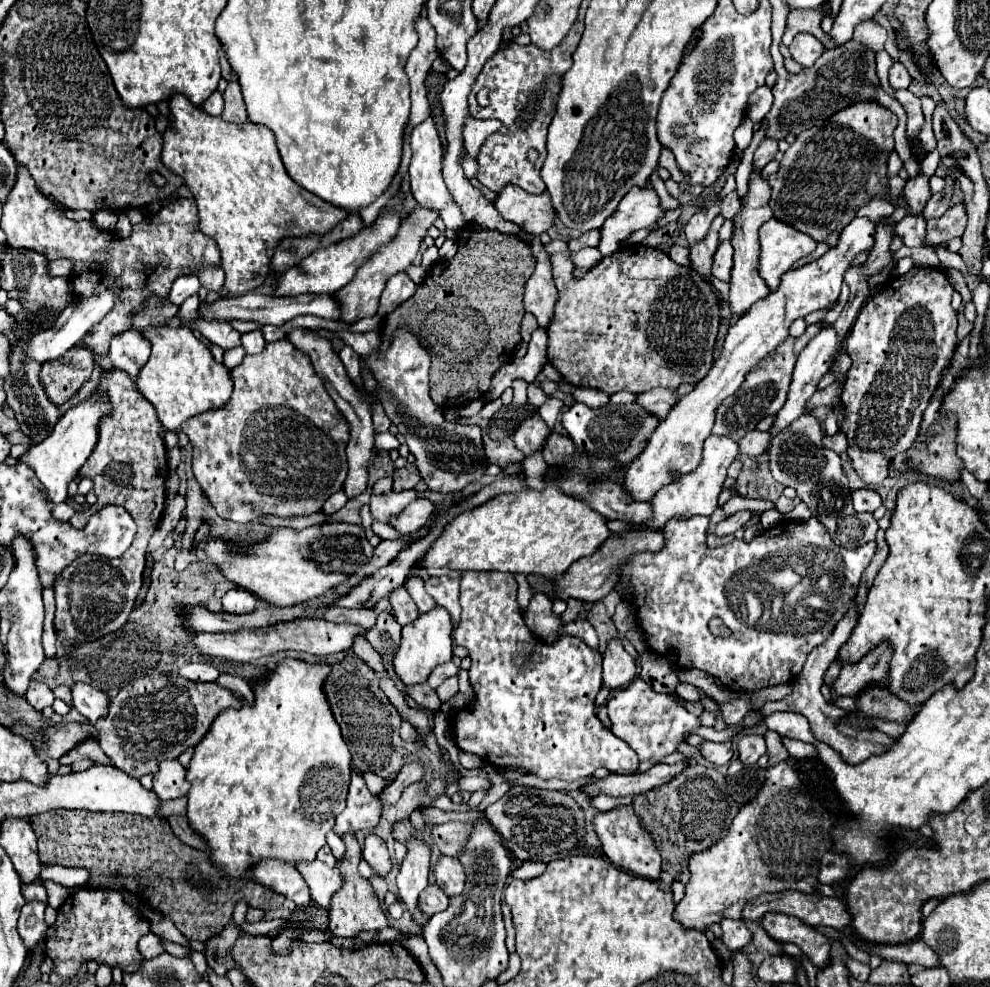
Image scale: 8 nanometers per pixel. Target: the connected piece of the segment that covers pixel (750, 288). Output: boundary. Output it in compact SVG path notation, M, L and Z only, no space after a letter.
M752 171L750 181L748 181L748 191L746 195L740 199L740 209L734 215L734 231L732 231L732 247L734 247L734 269L732 269L732 279L730 279L730 307L734 311L734 315L742 315L744 311L748 311L750 305L754 305L758 299L766 297L770 293L770 289L766 287L764 279L758 275L758 251L760 251L760 243L758 243L758 231L762 227L762 223L770 221L770 217L774 217L774 211L770 207L770 183L766 177L762 177L762 171Z

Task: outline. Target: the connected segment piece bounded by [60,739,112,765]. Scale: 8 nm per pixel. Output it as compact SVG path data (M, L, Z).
M88 739L86 743L80 743L80 747L74 747L74 751L68 751L60 763L62 765L72 765L74 761L80 761L80 759L94 759L96 763L112 763L100 749L98 741L96 739Z

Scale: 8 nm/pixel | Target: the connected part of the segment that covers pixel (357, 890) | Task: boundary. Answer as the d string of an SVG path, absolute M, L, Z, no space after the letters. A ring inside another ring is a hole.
M350 831L350 835L342 835L342 841L346 845L346 853L338 861L338 869L342 871L344 883L334 893L334 899L330 905L330 931L336 933L338 937L354 937L358 931L380 931L380 929L388 927L390 923L388 923L388 917L384 915L384 911L380 909L380 901L378 901L370 881L358 873L362 849L360 849L360 843L356 839L356 833Z

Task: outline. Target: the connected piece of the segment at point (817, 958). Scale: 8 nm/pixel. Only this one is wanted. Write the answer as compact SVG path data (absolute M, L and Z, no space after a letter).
M766 913L762 917L762 927L768 937L780 943L796 943L802 953L816 965L824 967L830 959L830 941L826 935L808 927L798 917L782 913Z

